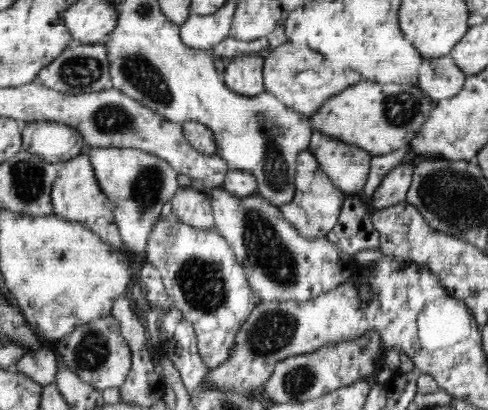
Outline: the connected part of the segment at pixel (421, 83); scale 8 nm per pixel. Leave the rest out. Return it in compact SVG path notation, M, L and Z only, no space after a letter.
M449 55L423 59L418 70L416 86L434 102L458 95L465 84L465 74Z

